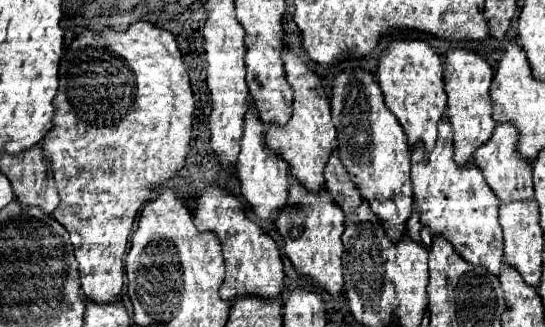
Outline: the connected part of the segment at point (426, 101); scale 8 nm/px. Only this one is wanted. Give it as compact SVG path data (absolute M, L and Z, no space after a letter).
M393 40L379 62L379 86L383 90L385 106L395 114L411 148L423 144L433 150L437 140L437 124L447 108L447 94L443 90L443 68L439 54L425 40Z

